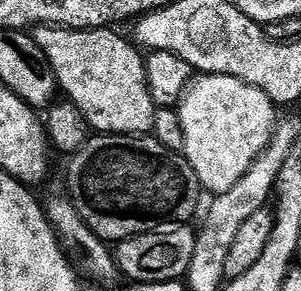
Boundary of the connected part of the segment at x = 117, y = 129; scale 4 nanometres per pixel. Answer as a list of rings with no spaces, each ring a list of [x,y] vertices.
[[[41,27],[34,38],[56,75],[59,90],[63,94],[65,91],[75,107],[82,109],[93,132],[144,137],[153,130],[157,111],[146,81],[146,59],[131,42],[128,44],[114,32],[112,29],[70,31]]]

